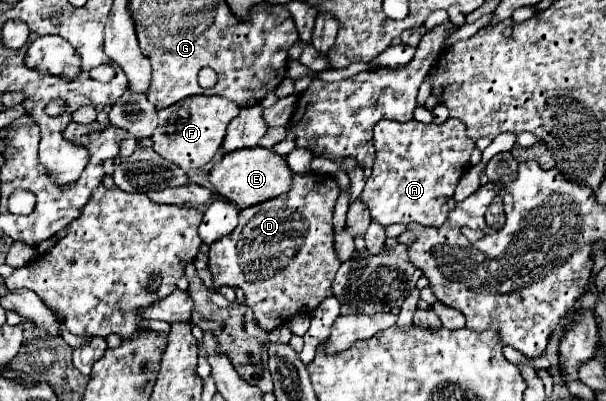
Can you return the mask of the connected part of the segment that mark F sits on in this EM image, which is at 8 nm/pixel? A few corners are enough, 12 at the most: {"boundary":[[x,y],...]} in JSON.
{"boundary":[[193,95],[159,111],[153,149],[183,171],[221,147],[239,107]]}

